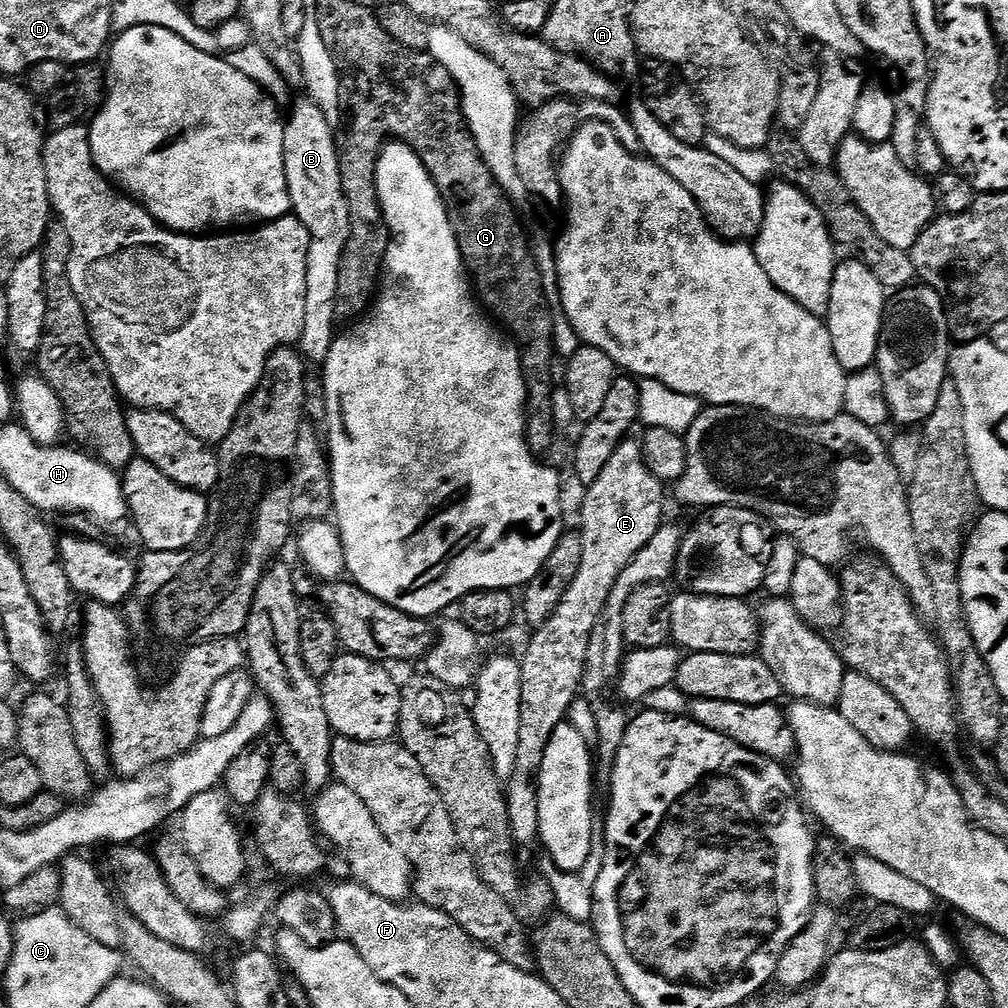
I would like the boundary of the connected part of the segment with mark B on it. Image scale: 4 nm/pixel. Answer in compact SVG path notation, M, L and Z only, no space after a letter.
M302 98L291 105L292 113L284 120L284 173L286 186L292 199L292 212L306 226L310 236L310 246L306 254L306 323L302 325L302 334L298 341L298 351L309 365L323 365L330 354L330 346L335 342L338 329L338 317L334 310L334 298L338 296L338 266L350 238L352 215L350 206L346 206L346 194L342 190L342 174L336 153L337 137L332 136L332 128L324 117L324 112L315 99Z

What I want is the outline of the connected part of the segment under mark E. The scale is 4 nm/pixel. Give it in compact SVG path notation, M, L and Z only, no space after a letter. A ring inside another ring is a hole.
M632 438L625 439L618 445L614 454L610 454L610 462L593 484L587 485L584 496L584 509L580 512L578 531L582 538L582 562L578 566L578 574L574 574L574 582L562 594L562 602L558 602L558 610L545 624L539 625L532 636L532 641L524 648L524 656L520 661L520 709L518 710L518 730L516 731L516 749L514 750L514 770L506 777L503 785L504 801L508 807L508 825L512 838L517 845L536 844L540 827L538 826L538 790L536 777L540 775L542 754L546 754L546 742L550 742L550 734L558 730L558 726L569 719L571 704L578 699L583 682L583 667L586 666L586 646L589 645L590 630L594 630L594 622L598 622L598 614L602 614L602 606L606 606L606 598L610 598L610 590L614 590L614 582L618 582L618 574L626 570L626 566L654 538L660 528L664 516L665 485L644 464L644 455L639 443Z

